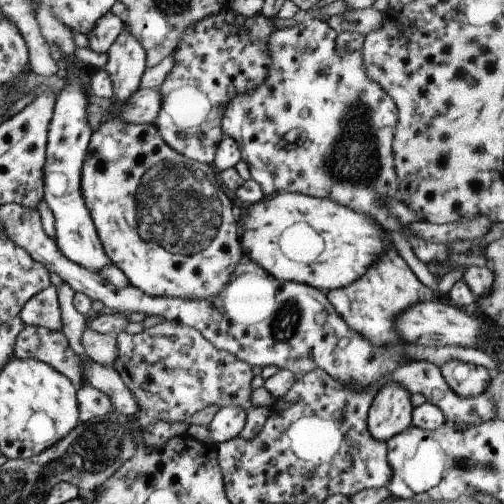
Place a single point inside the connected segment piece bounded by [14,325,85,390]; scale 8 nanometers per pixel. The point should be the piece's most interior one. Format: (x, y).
(51, 347)

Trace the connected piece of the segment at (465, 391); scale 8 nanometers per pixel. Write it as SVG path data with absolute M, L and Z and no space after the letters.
M453 360L441 366L441 373L448 386L461 397L477 397L490 386L491 372L482 365Z

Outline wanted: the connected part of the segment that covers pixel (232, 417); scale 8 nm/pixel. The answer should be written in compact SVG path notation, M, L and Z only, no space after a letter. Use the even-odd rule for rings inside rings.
M236 405L220 407L212 422L207 426L212 442L218 445L240 436L246 421L247 414L242 407Z

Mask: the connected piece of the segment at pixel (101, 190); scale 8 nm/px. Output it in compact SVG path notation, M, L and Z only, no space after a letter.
M112 113L97 131L92 133L86 158L82 167L81 191L84 202L95 224L102 246L111 260L128 277L129 284L139 288L148 296L172 297L173 299L206 300L218 297L219 293L233 278L233 272L240 264L243 250L239 242L239 224L234 213L233 202L222 184L218 183L217 175L212 166L187 159L172 150L160 136L154 123L132 124L123 121L117 113Z

